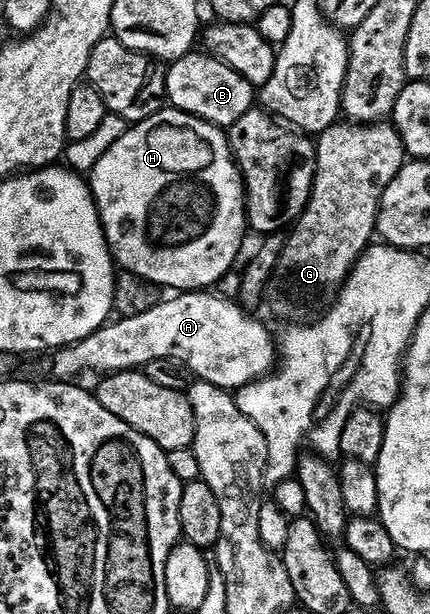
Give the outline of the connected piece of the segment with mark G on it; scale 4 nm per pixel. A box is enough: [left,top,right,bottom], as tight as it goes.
[266,120,406,324]

